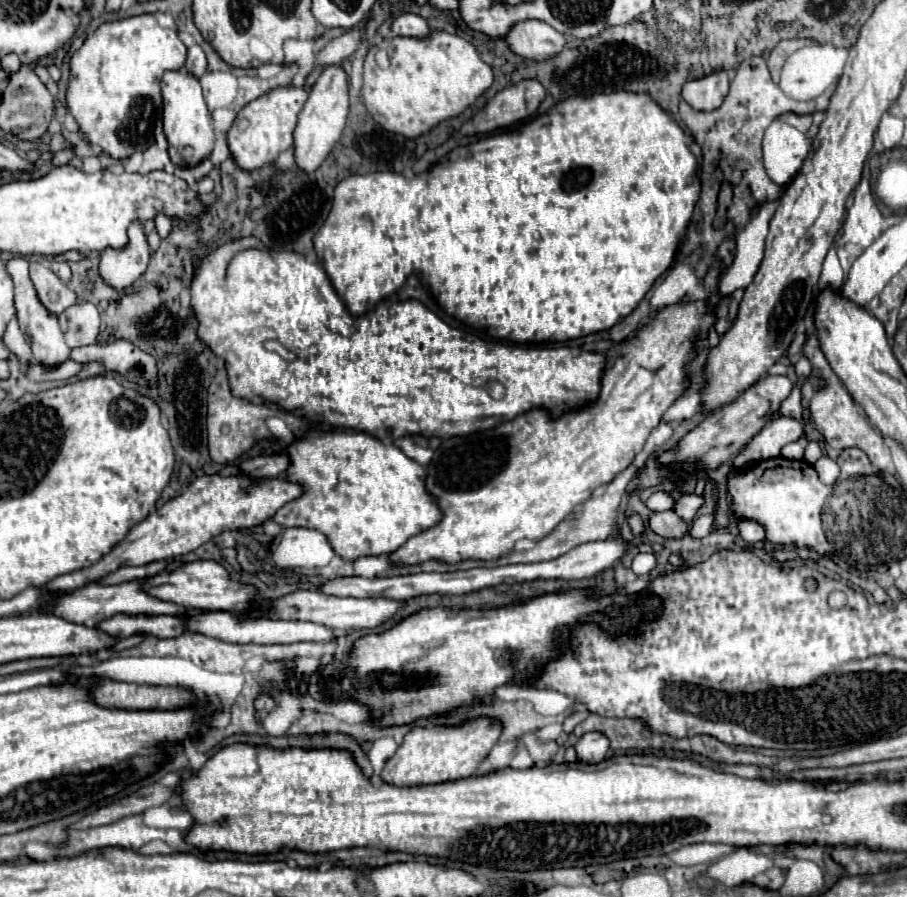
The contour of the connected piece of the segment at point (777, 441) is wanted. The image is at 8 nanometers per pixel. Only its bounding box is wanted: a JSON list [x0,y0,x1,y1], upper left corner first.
[734,418,806,468]

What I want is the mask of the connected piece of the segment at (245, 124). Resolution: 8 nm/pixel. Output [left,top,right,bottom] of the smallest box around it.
[228,86,308,170]

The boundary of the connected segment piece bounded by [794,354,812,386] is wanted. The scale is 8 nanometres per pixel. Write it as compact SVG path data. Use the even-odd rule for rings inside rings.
M798 354L798 358L796 358L796 362L794 362L794 366L796 366L796 372L798 372L798 382L796 384L804 384L804 380L810 376L810 372L812 372L812 368L810 368L810 362L802 356L802 354ZM804 374L806 374L806 378L804 378Z

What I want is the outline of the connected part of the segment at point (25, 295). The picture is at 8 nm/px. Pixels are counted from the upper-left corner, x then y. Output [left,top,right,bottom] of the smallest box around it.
[6,258,70,366]

